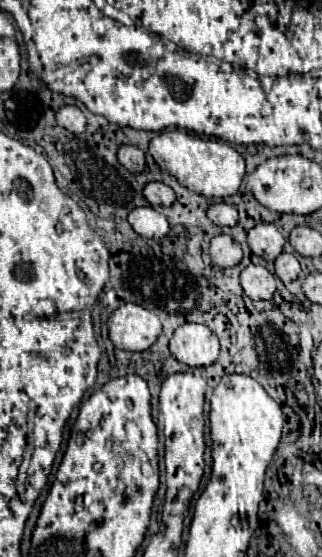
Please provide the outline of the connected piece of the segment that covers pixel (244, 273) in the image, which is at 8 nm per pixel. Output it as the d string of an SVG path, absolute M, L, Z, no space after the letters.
M249 264L241 270L241 286L251 300L269 300L275 292L275 276L265 266Z

